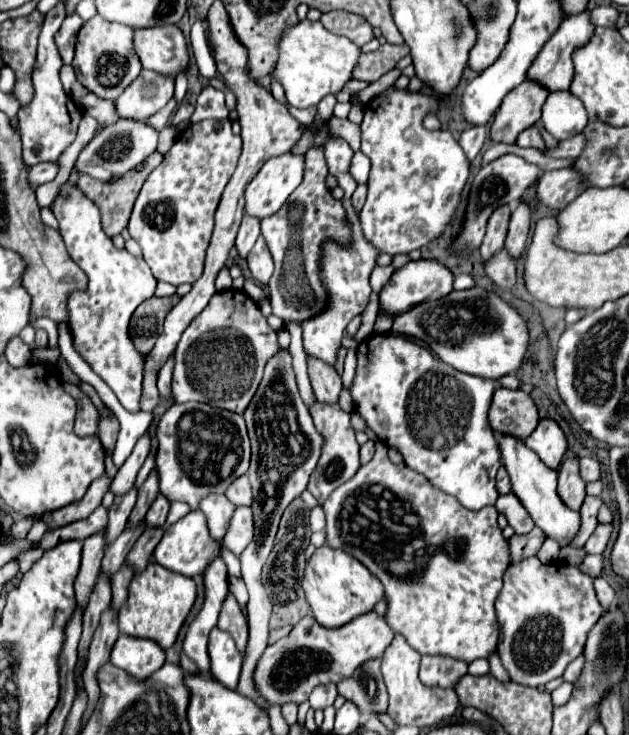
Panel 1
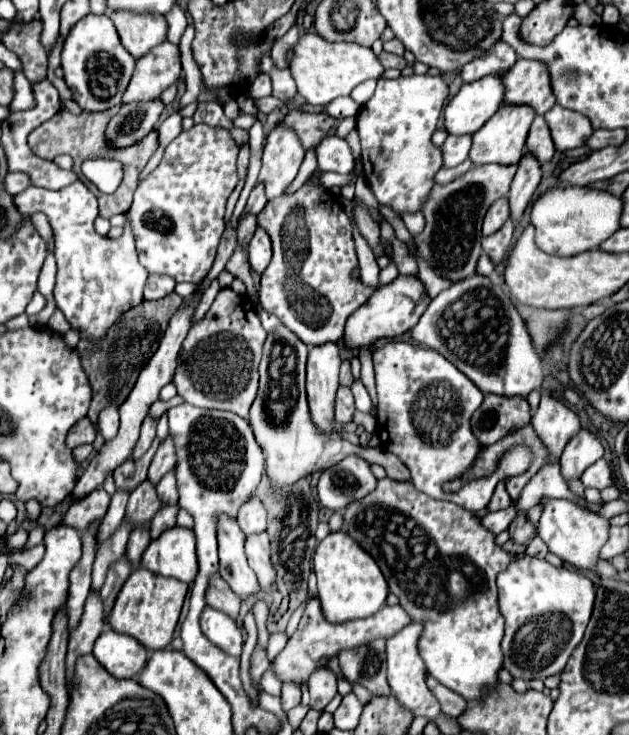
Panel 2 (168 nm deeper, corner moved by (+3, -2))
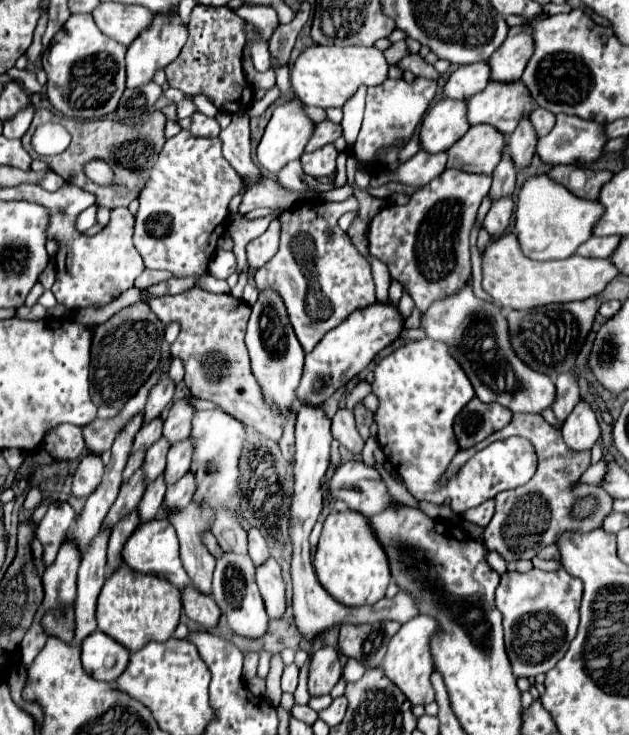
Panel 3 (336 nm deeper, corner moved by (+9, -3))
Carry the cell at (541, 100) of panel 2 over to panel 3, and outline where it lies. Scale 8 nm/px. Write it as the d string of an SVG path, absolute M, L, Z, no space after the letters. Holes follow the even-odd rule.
M495 83L473 95L467 103L467 123L473 125L491 125L505 137L509 137L521 115L531 113L533 103L527 87L523 83Z

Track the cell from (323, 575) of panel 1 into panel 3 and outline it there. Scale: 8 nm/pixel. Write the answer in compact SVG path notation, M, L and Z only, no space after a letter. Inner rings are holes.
M331 511L323 523L317 553L313 557L319 583L347 607L373 605L385 597L385 589L391 581L391 569L387 567L387 553L379 547L371 523L357 511Z

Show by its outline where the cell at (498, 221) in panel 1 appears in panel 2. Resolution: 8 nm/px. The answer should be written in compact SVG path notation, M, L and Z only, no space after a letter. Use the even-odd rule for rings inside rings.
M501 198L497 200L487 216L485 216L485 222L483 222L483 236L489 236L489 234L495 234L503 224L505 220L509 218L509 204L507 204L507 198Z

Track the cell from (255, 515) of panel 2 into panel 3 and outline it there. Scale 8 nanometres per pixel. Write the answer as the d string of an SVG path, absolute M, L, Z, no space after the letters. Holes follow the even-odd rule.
M253 527L249 531L249 557L253 559L253 563L259 567L269 559L269 547L267 541L263 539L261 531L257 527Z

